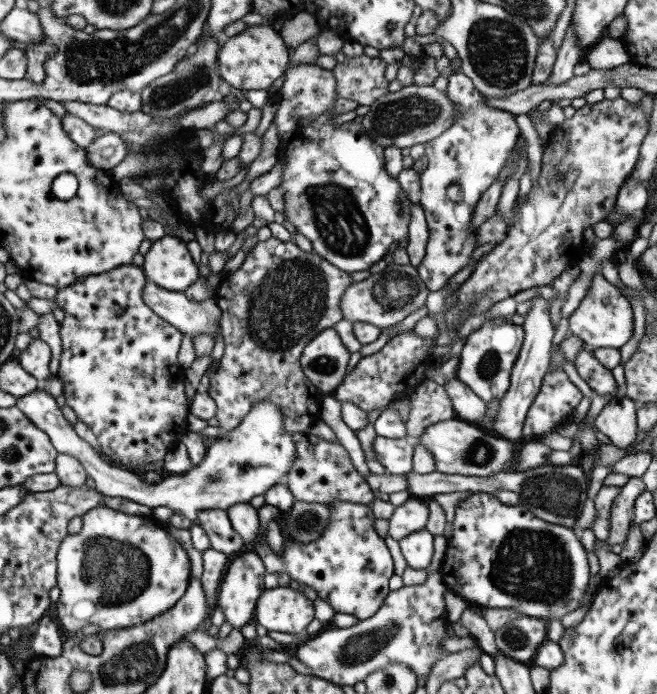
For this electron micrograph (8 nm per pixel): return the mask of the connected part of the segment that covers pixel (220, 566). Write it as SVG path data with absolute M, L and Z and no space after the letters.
M209 548L201 553L201 558L202 573L199 576L199 581L203 587L205 599L207 599L207 607L209 610L213 610L215 608L215 594L217 594L221 574L223 574L225 564L227 564L227 556Z

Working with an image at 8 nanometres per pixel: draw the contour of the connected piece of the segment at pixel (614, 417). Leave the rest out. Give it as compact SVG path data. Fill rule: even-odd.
M626 397L612 399L599 410L597 418L592 423L593 430L605 435L611 445L618 449L628 448L638 434L637 406Z

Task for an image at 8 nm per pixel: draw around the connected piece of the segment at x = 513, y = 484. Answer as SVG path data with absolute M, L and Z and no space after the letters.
M549 464L526 472L499 472L485 478L435 472L421 475L412 471L405 474L404 478L408 494L422 499L428 499L435 494L449 494L449 492L467 491L492 494L495 490L509 490L517 494L519 504L525 506L537 518L571 529L581 514L588 488L588 481L582 470L579 466L571 464L563 467Z

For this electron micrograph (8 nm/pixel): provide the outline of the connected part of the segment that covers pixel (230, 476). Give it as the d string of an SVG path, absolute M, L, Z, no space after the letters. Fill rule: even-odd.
M39 388L16 399L14 405L28 420L41 430L59 454L75 458L86 476L93 479L95 490L108 497L125 498L131 502L155 508L167 506L172 511L182 513L195 524L197 512L201 510L225 510L233 504L249 502L253 496L263 495L271 486L284 484L287 472L296 458L292 434L284 430L280 408L267 399L259 399L252 404L247 415L222 438L207 442L203 460L181 475L171 475L158 484L147 484L140 474L110 464L81 438L76 436L72 426L66 422L55 402L54 394Z

